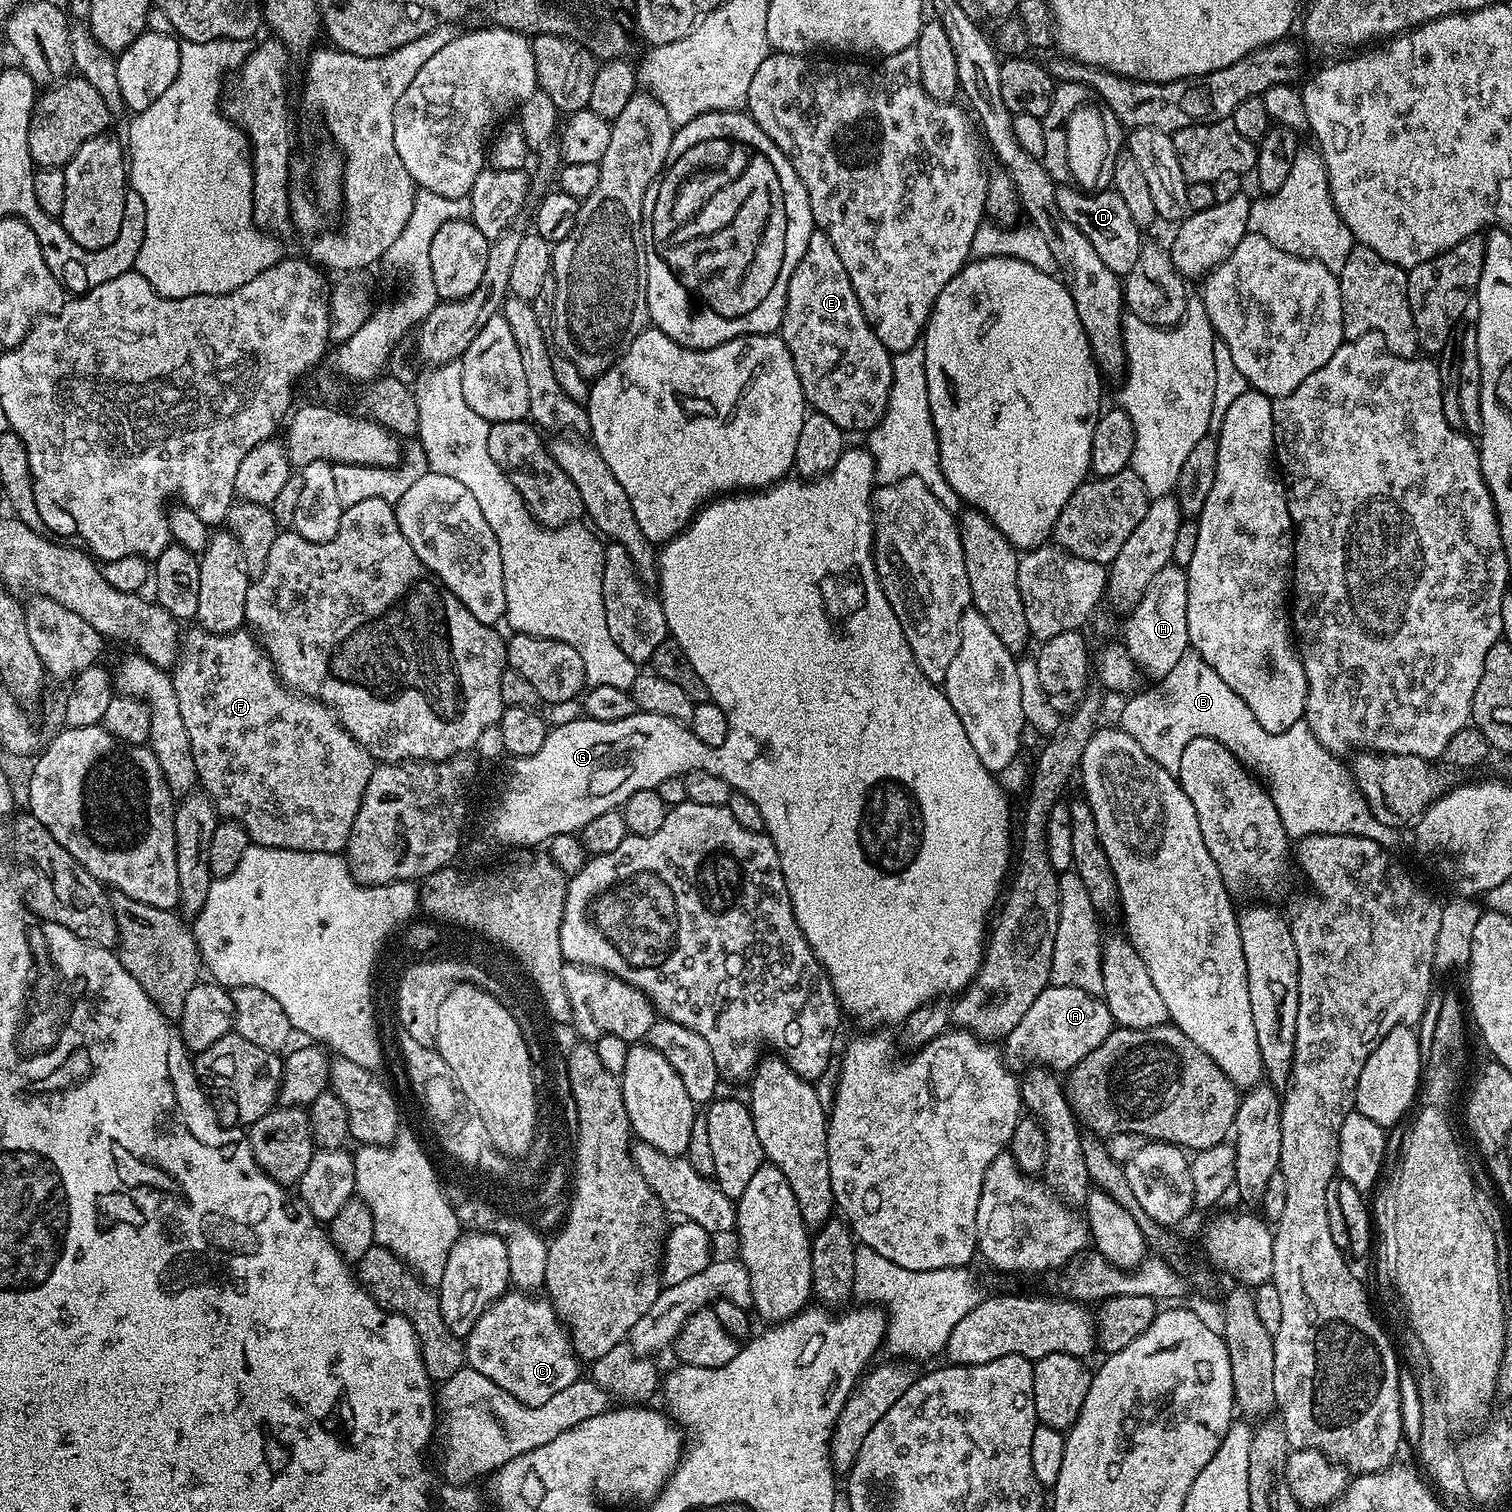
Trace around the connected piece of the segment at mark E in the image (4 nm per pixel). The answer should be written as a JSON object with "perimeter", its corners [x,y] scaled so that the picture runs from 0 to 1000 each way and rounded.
{"perimeter":[[[538,152],[534,156],[534,162],[529,167],[529,173],[522,184],[519,210],[515,218],[522,234],[525,237],[525,245],[530,253],[532,265],[539,272],[546,274],[560,287],[569,286],[573,287],[582,280],[587,271],[587,261],[590,257],[590,236],[586,229],[578,221],[571,210],[570,202],[565,194],[565,189],[552,165],[552,160],[546,154]]]}

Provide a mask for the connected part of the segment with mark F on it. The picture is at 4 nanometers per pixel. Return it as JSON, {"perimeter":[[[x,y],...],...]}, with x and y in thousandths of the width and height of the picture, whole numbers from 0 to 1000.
{"perimeter":[[[127,414],[125,418],[124,416],[121,419],[119,424],[119,433],[112,446],[115,459],[118,462],[118,470],[120,472],[120,478],[123,480],[123,486],[126,487],[126,496],[128,499],[128,507],[132,521],[139,527],[144,538],[149,542],[156,542],[159,544],[164,550],[165,556],[167,558],[173,558],[174,561],[227,564],[230,560],[234,541],[237,541],[237,533],[239,533],[239,525],[242,525],[242,517],[245,517],[247,503],[246,499],[225,479],[222,472],[219,468],[213,468],[212,464],[206,463],[204,460],[200,460],[198,458],[193,457],[192,455],[190,455],[183,447],[180,436],[172,428],[172,424],[164,417],[145,421],[141,418],[136,418],[132,414]]]}

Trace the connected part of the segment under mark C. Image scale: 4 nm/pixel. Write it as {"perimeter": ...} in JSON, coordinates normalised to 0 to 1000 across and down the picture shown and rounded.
{"perimeter":[[[335,854],[320,867],[316,874],[313,874],[313,880],[311,880],[308,885],[308,902],[309,904],[316,906],[316,909],[321,909],[321,911],[324,911],[327,917],[335,919],[335,922],[337,922],[343,927],[351,930],[358,930],[358,927],[366,925],[369,919],[374,919],[374,917],[385,910],[385,900],[378,892],[378,884],[368,870],[364,860],[349,854]]]}

